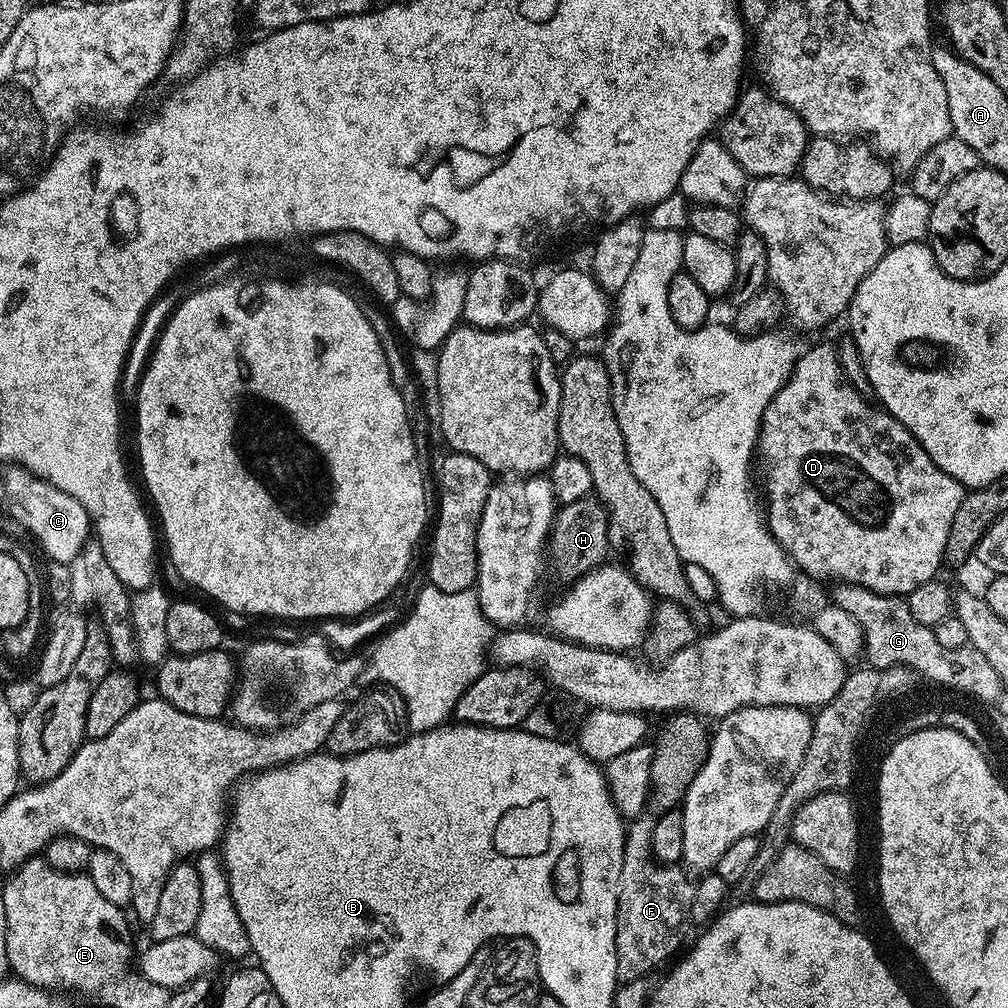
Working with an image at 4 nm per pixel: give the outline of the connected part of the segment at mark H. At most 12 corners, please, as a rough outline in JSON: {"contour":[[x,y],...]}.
{"contour":[[589,494],[552,519],[546,560],[579,581],[609,559],[608,512]]}

